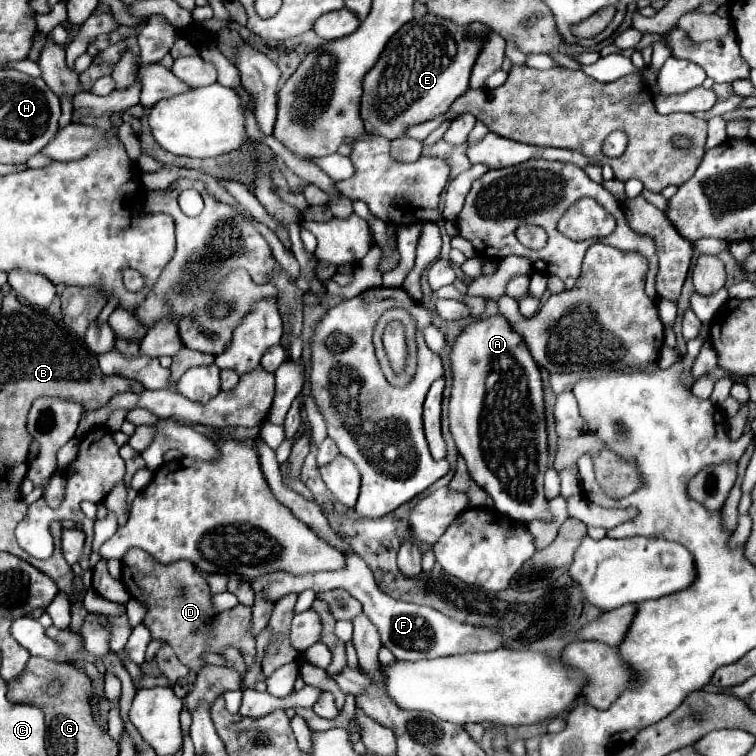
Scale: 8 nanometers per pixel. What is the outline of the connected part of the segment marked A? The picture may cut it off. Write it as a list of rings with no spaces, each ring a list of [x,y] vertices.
[[[502,315],[484,317],[470,323],[452,343],[450,353],[452,393],[448,403],[448,423],[454,443],[466,461],[470,477],[494,499],[494,507],[512,521],[532,523],[552,519],[544,497],[544,473],[548,469],[548,433],[544,415],[544,383],[522,335],[514,331]]]

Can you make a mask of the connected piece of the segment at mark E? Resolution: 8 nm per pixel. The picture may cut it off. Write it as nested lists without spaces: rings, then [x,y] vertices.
[[[430,13],[418,21],[408,21],[390,37],[380,59],[366,73],[360,103],[366,131],[398,139],[404,137],[408,127],[444,115],[452,101],[468,91],[470,69],[478,59],[478,49],[482,49],[486,33],[490,33],[488,25],[472,23],[462,27]]]

